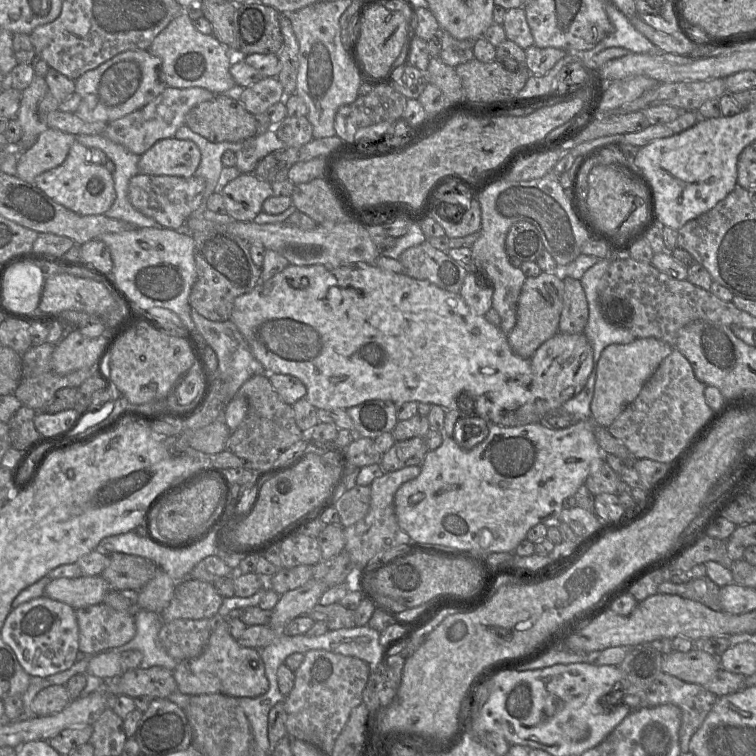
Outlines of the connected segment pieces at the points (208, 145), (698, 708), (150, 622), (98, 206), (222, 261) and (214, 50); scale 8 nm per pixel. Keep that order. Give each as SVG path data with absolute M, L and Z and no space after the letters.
M183 125L176 131L174 137L180 140L190 140L194 142L201 153L201 160L196 169L195 176L204 180L205 190L200 206L191 214L189 218L204 218L203 214L207 210L207 200L215 192L215 187L223 169L222 155L225 151L237 152L243 148L242 142L210 142L201 135L193 132Z
M660 673L648 689L646 706L673 704L681 709L679 743L681 753L687 753L690 751L689 744L693 734L703 723L717 698L702 685Z
M140 610L134 615L134 620L136 634L133 639L110 651L122 653L127 650L139 650L143 654L141 668L161 666L173 672L178 661L166 652L159 640L159 631L164 624L160 613Z
M77 140L61 165L36 177L35 186L58 204L80 215L104 214L116 198L112 173L104 165L91 162L89 149Z
M202 231L192 234L195 241L197 278L189 304L192 309L211 321L230 320L234 300L251 292L261 281L262 271L250 255L250 243L226 231Z
M185 9L158 34L148 50L161 59L162 70L168 87L200 87L215 94L236 94L238 90L229 71L232 60L234 60L234 54L214 35L205 35L197 31L193 26L193 21L185 13Z

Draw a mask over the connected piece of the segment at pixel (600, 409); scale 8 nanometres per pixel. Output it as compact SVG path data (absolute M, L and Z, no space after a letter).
M637 338L629 344L611 344L602 351L596 370L593 398L590 404L593 422L609 427L639 395L644 384L655 373L673 347L656 338Z

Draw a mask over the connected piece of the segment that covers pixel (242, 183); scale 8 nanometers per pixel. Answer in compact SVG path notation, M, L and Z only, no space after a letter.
M241 173L229 182L221 195L226 213L236 221L252 222L263 211L264 201L273 196L271 183L254 173Z

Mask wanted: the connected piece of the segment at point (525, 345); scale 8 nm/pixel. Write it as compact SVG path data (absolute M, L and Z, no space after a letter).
M542 271L537 277L525 279L518 299L516 325L507 335L512 351L519 357L530 359L545 341L559 332L564 295L563 278L559 273Z

